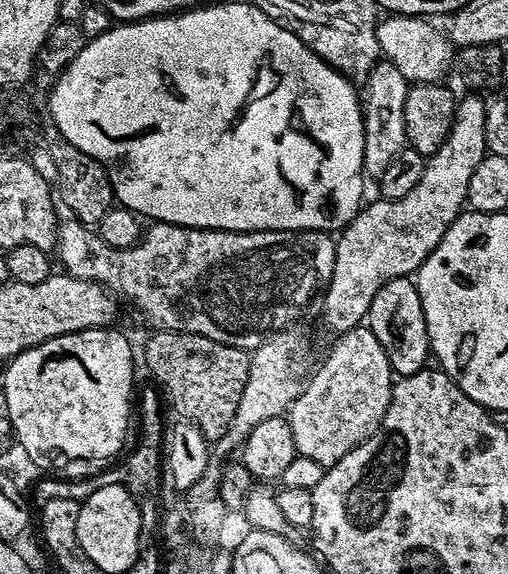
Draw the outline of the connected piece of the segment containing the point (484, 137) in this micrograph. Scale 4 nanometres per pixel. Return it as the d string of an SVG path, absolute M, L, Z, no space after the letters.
M476 93L465 94L465 99L461 98L456 104L454 121L446 141L433 155L427 156L422 173L422 181L406 193L406 197L401 199L377 198L376 203L365 206L357 215L348 222L348 226L339 232L336 239L336 260L332 270L332 280L323 288L324 312L320 319L324 322L324 327L328 331L333 331L333 336L339 337L347 333L350 329L361 326L367 320L370 303L374 295L387 282L394 281L395 278L404 276L415 276L420 270L426 257L434 253L438 241L450 229L450 225L465 210L468 190L470 189L470 177L474 177L474 169L489 154L488 147L488 107L483 103L481 96Z

